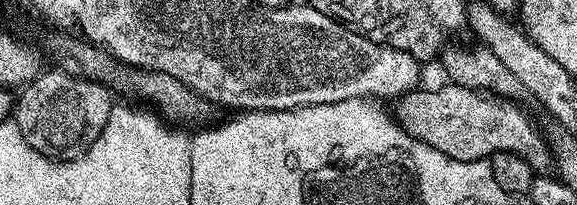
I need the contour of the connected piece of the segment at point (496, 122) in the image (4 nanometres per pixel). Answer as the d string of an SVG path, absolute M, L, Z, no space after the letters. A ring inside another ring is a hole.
M454 83L446 84L440 89L416 87L398 98L396 105L399 106L393 109L393 113L409 136L416 137L418 141L449 155L451 159L481 161L494 157L496 153L512 153L521 155L521 159L525 159L525 163L529 163L529 167L533 167L536 174L547 175L552 172L553 150L548 138L543 138L542 131L535 126L534 119L519 106L518 100L497 97L494 93L484 93L482 89L470 89Z

